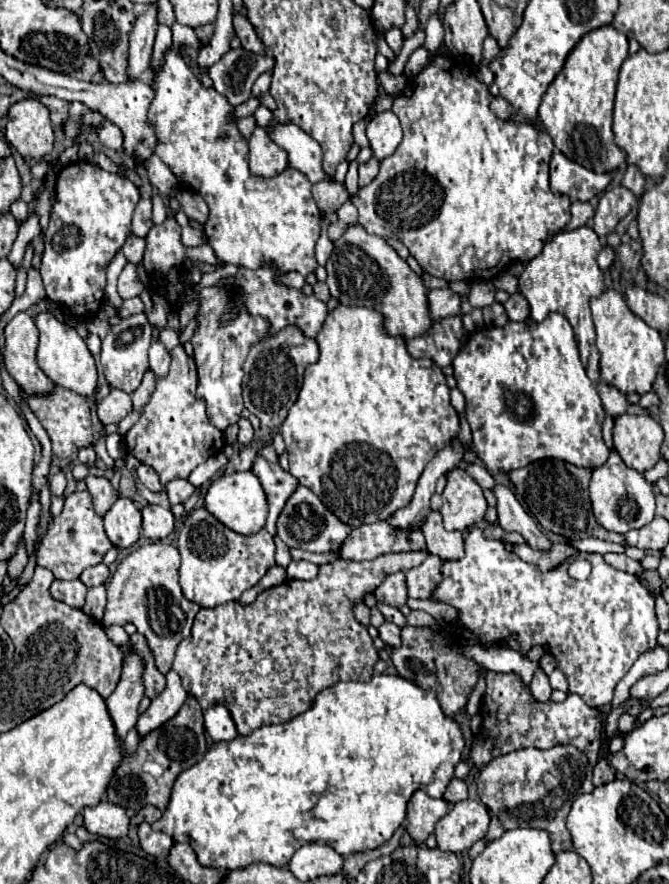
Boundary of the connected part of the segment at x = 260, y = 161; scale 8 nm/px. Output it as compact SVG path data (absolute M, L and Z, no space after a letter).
M256 128L248 140L250 146L250 172L254 176L272 178L278 176L288 166L288 152L284 148L278 148L262 128Z

